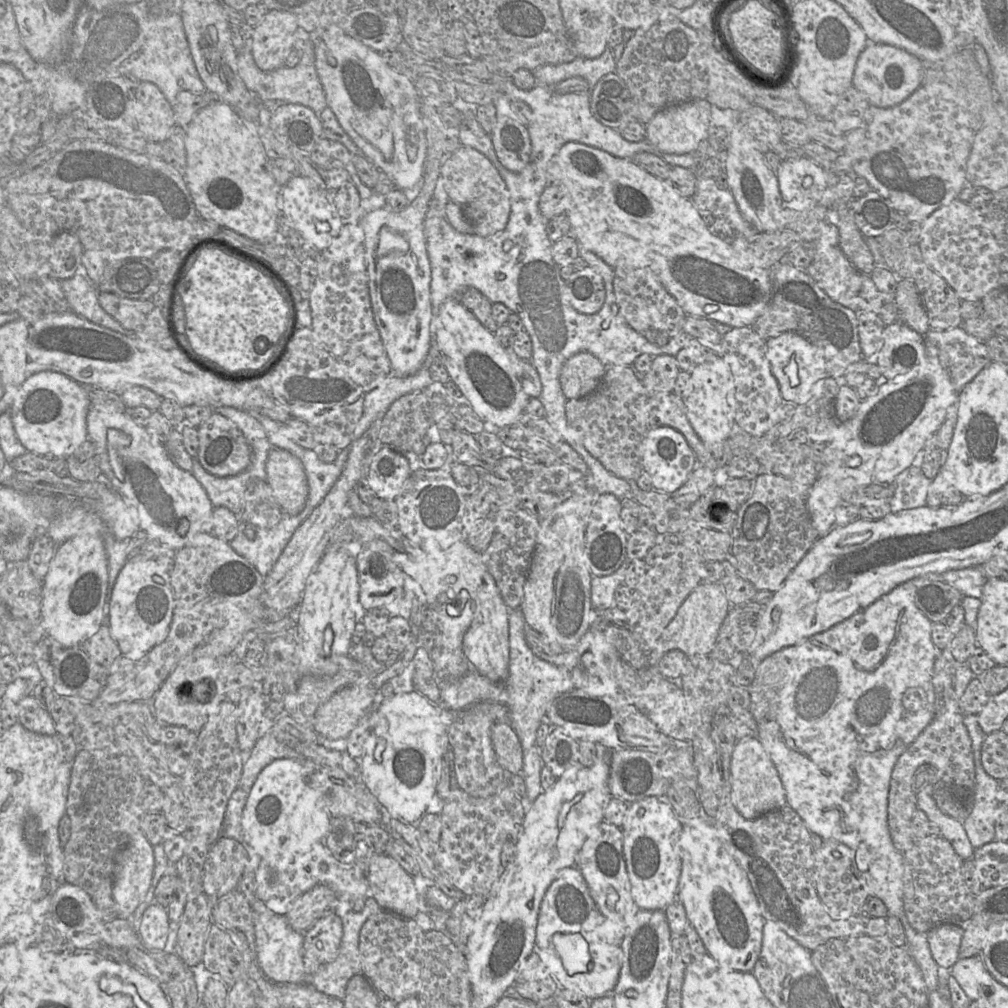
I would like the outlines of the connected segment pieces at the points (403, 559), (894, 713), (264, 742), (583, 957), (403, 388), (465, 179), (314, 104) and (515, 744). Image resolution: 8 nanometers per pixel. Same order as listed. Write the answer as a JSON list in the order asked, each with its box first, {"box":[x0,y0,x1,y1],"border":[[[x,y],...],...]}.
[{"box":[351,514,509,682],"border":[[[351,514],[351,527],[355,539],[372,550],[386,553],[408,576],[413,578],[422,588],[427,602],[433,603],[440,594],[446,594],[446,599],[454,600],[454,604],[463,614],[469,614],[470,625],[463,635],[463,649],[472,669],[494,682],[503,682],[509,668],[509,607],[505,604],[499,588],[480,553],[470,547],[464,539],[425,541],[413,544],[398,529],[384,526],[374,516],[360,517]]]},{"box":[748,580,939,992],"border":[[[910,580],[898,585],[869,606],[857,611],[828,630],[814,634],[792,646],[782,648],[764,658],[758,663],[754,681],[748,688],[751,697],[750,710],[759,727],[758,738],[763,743],[782,780],[786,791],[787,805],[798,813],[811,833],[818,834],[823,839],[835,839],[852,850],[853,863],[866,881],[869,897],[873,896],[882,900],[888,909],[889,916],[895,916],[901,921],[906,934],[906,948],[920,967],[930,992],[938,990],[939,966],[932,956],[927,933],[920,933],[912,928],[905,914],[904,859],[902,853],[895,848],[890,836],[887,823],[887,803],[891,773],[897,759],[928,726],[935,714],[933,671],[938,650],[932,642],[931,627],[932,622],[915,604],[914,581]]]},{"box":[239,731,300,791],"border":[[[271,731],[267,732],[257,740],[249,754],[246,754],[239,787],[248,791],[263,768],[274,760],[282,758],[300,759],[300,755],[287,744],[279,741]]]},{"box":[552,933,593,975],"border":[[[555,933],[552,936],[554,949],[569,975],[586,973],[593,964],[589,945],[581,934]]]},{"box":[354,363,433,440],"border":[[[424,363],[415,373],[407,376],[391,375],[375,389],[366,393],[362,417],[354,431],[354,440],[360,438],[398,398],[422,390],[433,383],[429,367]]]},{"box":[440,146,510,236],"border":[[[460,146],[440,168],[443,187],[450,201],[458,204],[478,236],[491,236],[505,229],[510,215],[510,194],[498,170],[479,151]]]},{"box":[237,35,327,116],"border":[[[310,35],[305,38],[301,59],[293,68],[283,65],[273,71],[261,71],[254,62],[250,44],[237,53],[237,65],[245,86],[260,101],[300,104],[312,109],[318,116],[327,107],[324,90],[315,68],[314,44]]]},{"box":[491,722,523,774],"border":[[[499,722],[491,727],[491,740],[497,761],[509,774],[521,774],[523,749],[520,740],[509,722]]]}]

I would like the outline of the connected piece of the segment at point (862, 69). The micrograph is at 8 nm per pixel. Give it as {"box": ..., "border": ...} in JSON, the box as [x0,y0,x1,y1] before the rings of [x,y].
{"box":[852,42,923,108],"border":[[[870,42],[858,57],[852,85],[865,95],[870,105],[887,108],[908,99],[920,86],[923,72],[923,61],[906,50],[890,44]]]}

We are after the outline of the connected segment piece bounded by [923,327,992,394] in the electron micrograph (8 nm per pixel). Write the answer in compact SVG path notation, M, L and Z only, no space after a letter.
M961 327L947 330L929 328L923 338L926 354L937 355L957 394L992 361L986 342L966 333Z

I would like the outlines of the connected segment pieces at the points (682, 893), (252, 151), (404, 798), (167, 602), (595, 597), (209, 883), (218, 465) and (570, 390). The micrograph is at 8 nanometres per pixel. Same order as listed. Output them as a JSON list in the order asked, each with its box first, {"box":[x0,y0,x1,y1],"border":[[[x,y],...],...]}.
[{"box":[678,817,767,972],"border":[[[700,817],[682,821],[678,897],[685,907],[689,924],[701,937],[706,953],[723,967],[752,972],[761,952],[763,926],[767,920],[760,912],[748,877],[713,825]]]},{"box":[185,99,281,243],"border":[[[219,99],[202,108],[185,127],[186,173],[185,181],[194,206],[202,219],[232,229],[259,243],[275,241],[277,220],[281,212],[281,188],[269,168],[269,159],[257,133],[254,122],[245,119],[228,103]]]},{"box":[361,691,460,825],"border":[[[417,691],[394,695],[375,706],[372,724],[366,730],[361,759],[362,781],[388,815],[407,825],[416,823],[429,811],[434,802],[441,776],[442,758],[448,744],[448,730],[460,712],[433,706]]]},{"box":[108,556,174,660],"border":[[[145,556],[128,557],[112,587],[109,604],[108,628],[121,651],[121,656],[138,660],[160,644],[168,634],[173,613],[174,592],[170,572],[165,571],[153,558],[146,558]]]},{"box":[591,558,630,610],"border":[[[627,558],[612,574],[605,576],[592,576],[591,604],[594,610],[608,610],[615,606],[616,588],[624,584],[626,571],[630,560]]]},{"box":[203,835,248,902],"border":[[[221,835],[211,847],[204,865],[203,888],[206,896],[214,902],[237,890],[248,863],[243,845]]]},{"box":[196,411,252,477],"border":[[[214,411],[197,429],[199,447],[196,459],[207,472],[218,477],[229,477],[249,467],[252,460],[251,445],[230,419]]]},{"box":[560,352,607,400],"border":[[[578,352],[568,358],[560,372],[562,391],[567,400],[592,394],[600,384],[607,367],[594,355]]]}]

